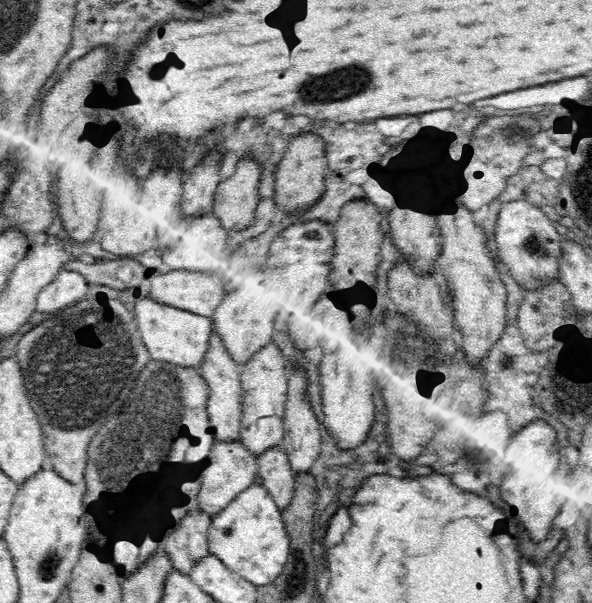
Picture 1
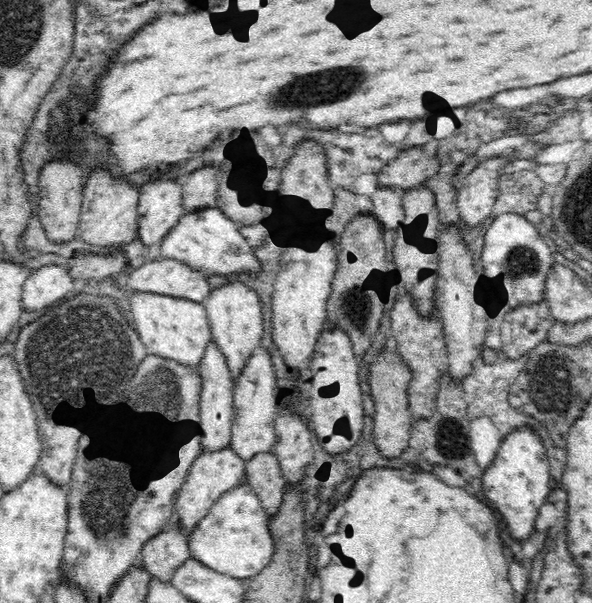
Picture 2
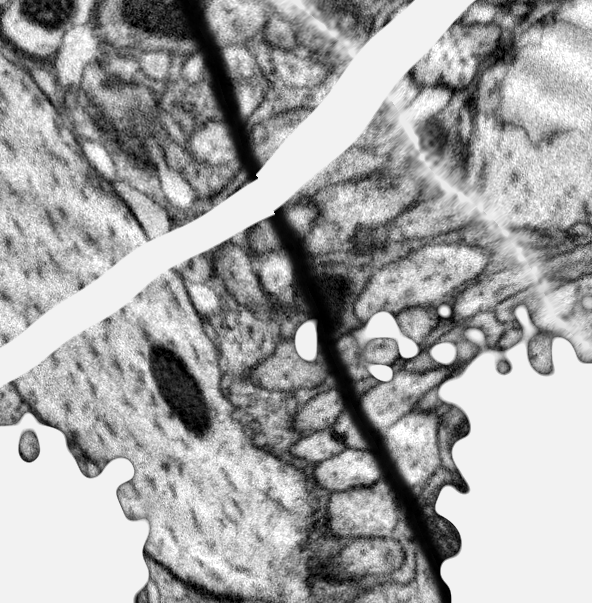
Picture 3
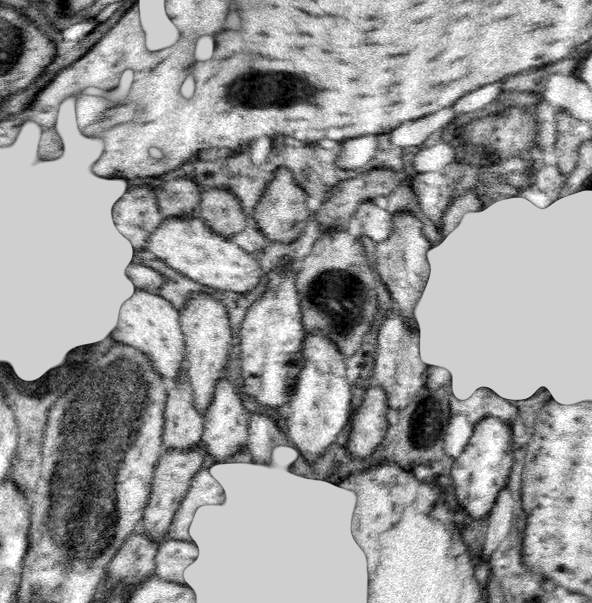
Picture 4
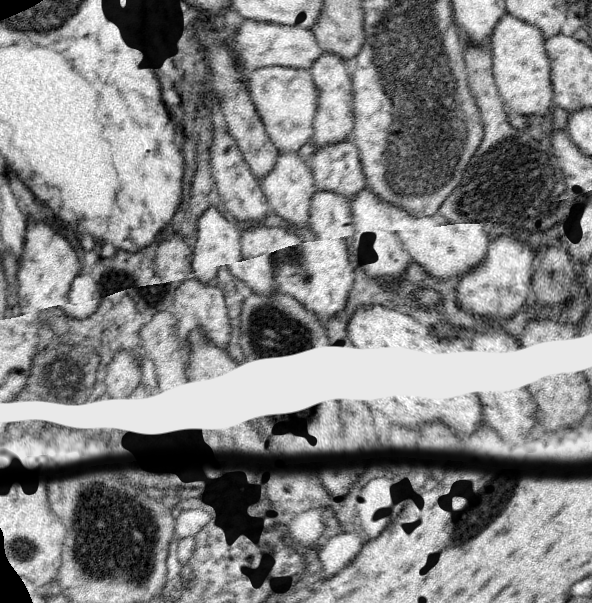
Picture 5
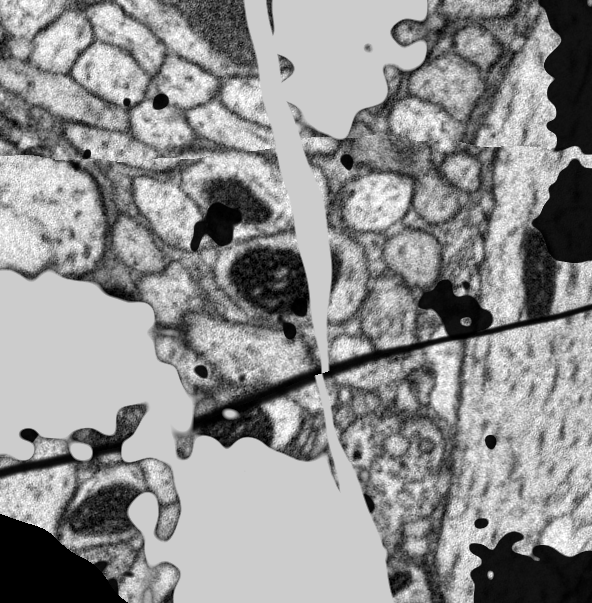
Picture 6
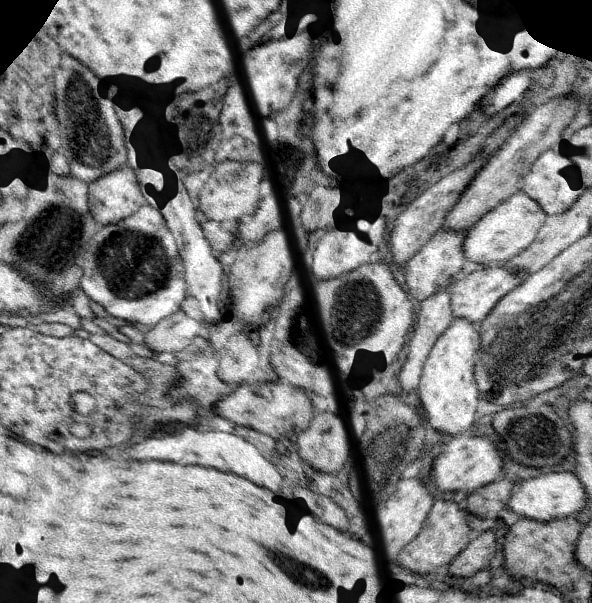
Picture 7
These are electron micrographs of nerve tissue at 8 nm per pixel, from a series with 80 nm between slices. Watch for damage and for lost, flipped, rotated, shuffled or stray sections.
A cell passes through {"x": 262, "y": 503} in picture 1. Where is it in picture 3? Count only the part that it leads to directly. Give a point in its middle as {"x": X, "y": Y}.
{"x": 573, "y": 307}

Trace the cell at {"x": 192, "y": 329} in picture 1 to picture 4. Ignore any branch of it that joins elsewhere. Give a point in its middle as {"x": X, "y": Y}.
{"x": 148, "y": 323}

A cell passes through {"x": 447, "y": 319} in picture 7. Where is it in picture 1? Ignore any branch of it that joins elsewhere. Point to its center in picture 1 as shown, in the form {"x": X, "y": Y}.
{"x": 244, "y": 320}

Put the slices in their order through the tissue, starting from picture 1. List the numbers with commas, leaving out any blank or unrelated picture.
1, 2, 3, 4, 5, 6, 7

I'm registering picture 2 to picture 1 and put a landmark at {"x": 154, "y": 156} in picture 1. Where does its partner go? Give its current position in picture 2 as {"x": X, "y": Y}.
{"x": 163, "y": 156}

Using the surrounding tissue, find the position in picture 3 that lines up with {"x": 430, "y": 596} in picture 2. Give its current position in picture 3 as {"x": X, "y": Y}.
{"x": 576, "y": 84}

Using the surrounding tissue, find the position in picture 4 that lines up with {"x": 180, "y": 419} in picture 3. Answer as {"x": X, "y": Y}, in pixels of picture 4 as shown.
{"x": 265, "y": 81}

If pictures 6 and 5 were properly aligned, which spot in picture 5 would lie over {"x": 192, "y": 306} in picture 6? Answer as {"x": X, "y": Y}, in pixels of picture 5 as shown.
{"x": 216, "y": 312}

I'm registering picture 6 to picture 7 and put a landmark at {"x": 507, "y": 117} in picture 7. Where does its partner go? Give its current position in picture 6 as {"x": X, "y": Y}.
{"x": 8, "y": 96}

